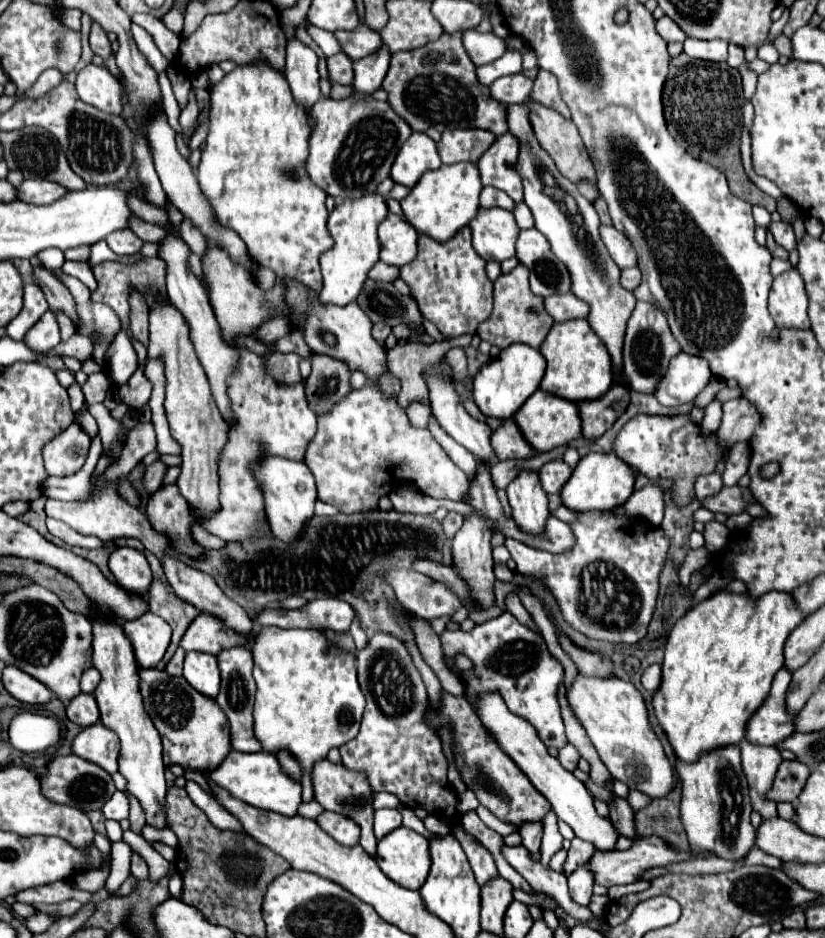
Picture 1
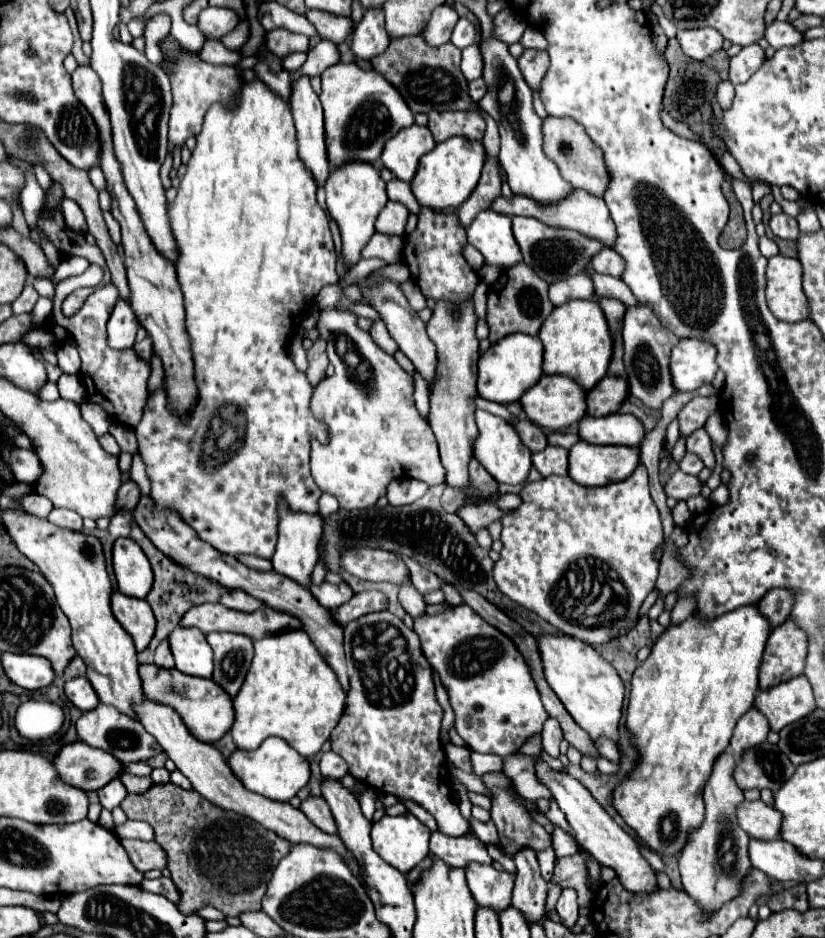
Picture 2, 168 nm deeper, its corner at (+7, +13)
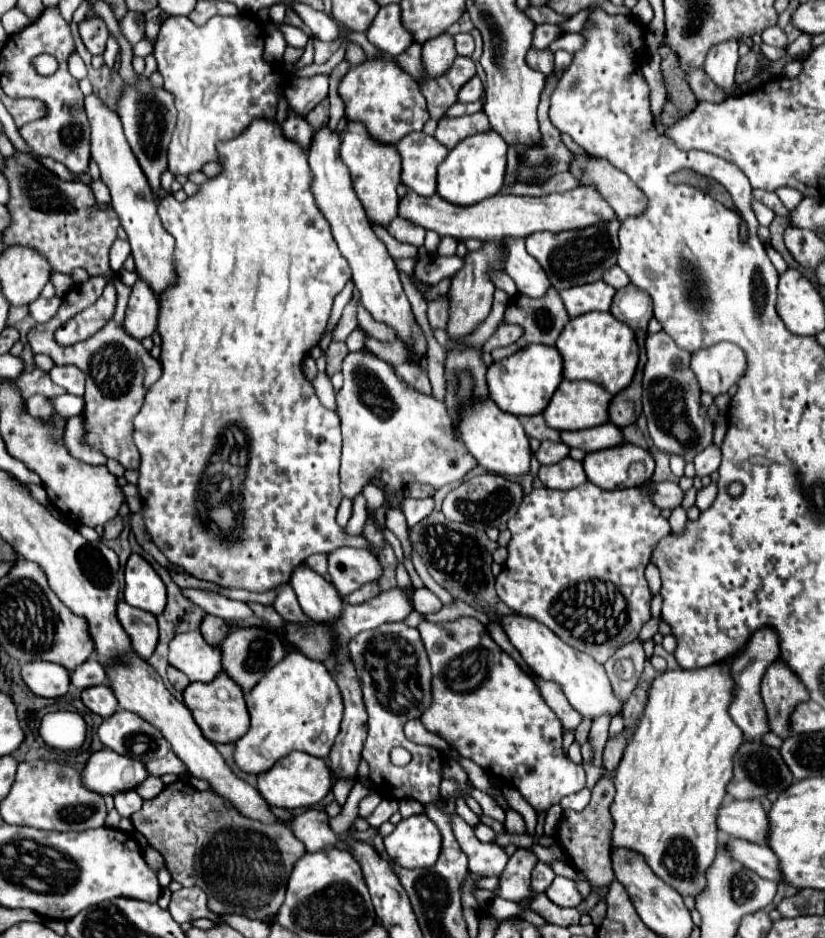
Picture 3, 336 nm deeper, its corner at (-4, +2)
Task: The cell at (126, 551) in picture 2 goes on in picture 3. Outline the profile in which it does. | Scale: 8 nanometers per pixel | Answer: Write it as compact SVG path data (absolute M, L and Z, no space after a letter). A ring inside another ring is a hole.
M130 555L126 563L124 599L128 605L146 609L152 615L160 615L166 607L166 587L150 563L140 555Z

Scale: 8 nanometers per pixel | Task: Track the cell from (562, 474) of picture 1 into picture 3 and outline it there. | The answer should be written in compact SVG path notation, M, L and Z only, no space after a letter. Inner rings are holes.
M566 457L554 465L542 465L540 481L550 489L574 489L574 487L586 483L586 473L584 473L580 461Z

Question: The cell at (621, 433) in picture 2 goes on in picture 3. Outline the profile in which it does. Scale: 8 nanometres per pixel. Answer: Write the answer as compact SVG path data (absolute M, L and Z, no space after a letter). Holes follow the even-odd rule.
M604 423L600 427L592 427L586 431L564 431L564 433L560 433L560 439L568 447L576 447L586 453L616 447L616 445L624 443L620 429L614 427L612 423Z

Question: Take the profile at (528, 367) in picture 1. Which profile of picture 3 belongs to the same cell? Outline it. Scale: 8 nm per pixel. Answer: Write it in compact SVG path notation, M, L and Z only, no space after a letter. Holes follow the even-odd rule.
M530 345L522 351L502 359L494 361L486 371L486 383L490 399L508 413L514 415L538 415L542 413L558 385L564 381L562 377L562 355L552 345Z

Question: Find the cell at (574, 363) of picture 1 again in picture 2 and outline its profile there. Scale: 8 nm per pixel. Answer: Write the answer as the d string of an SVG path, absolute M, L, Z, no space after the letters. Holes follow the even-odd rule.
M571 300L553 308L539 330L539 338L545 348L543 374L567 376L585 390L591 390L605 376L611 360L611 336L607 320L595 300Z

